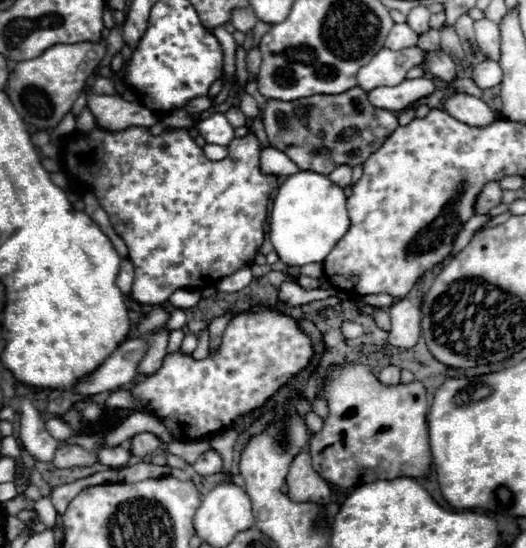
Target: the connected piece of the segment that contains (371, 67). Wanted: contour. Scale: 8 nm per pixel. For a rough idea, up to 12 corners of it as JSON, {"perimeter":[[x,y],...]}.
{"perimeter":[[382,48],[358,70],[358,86],[394,86],[424,60],[420,48]]}

